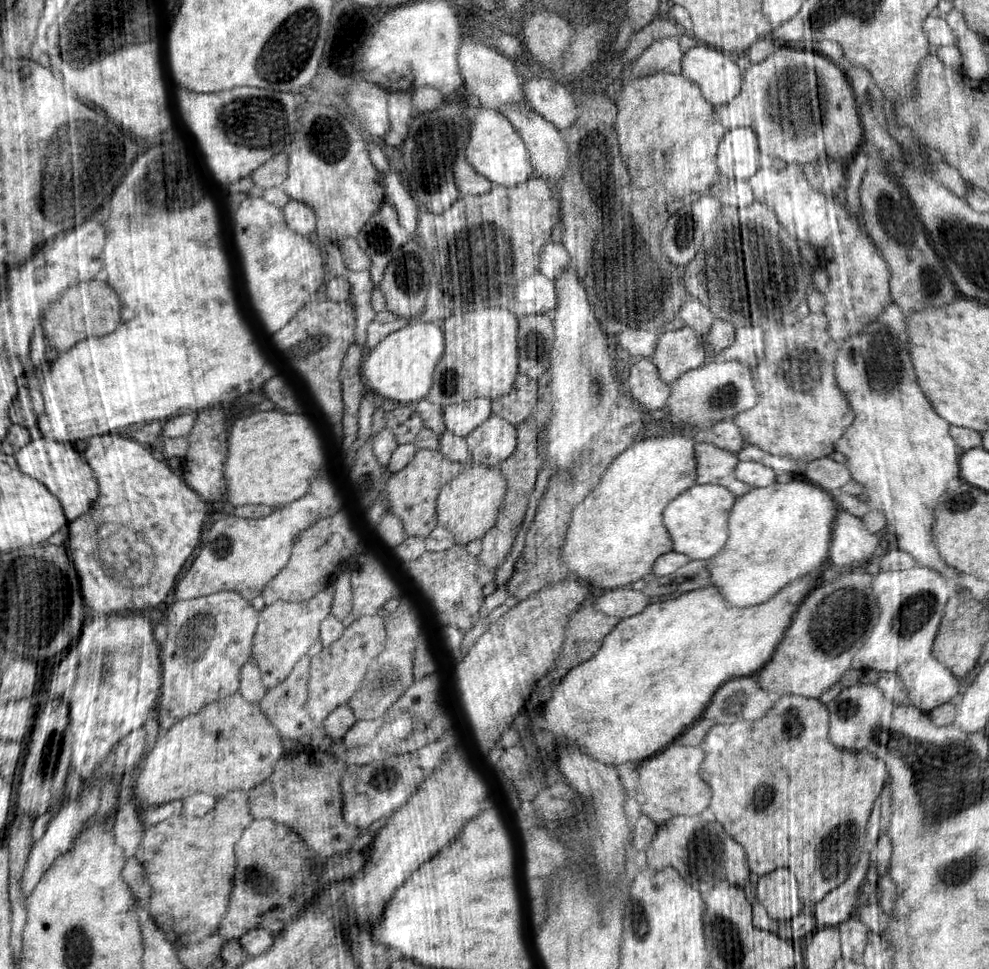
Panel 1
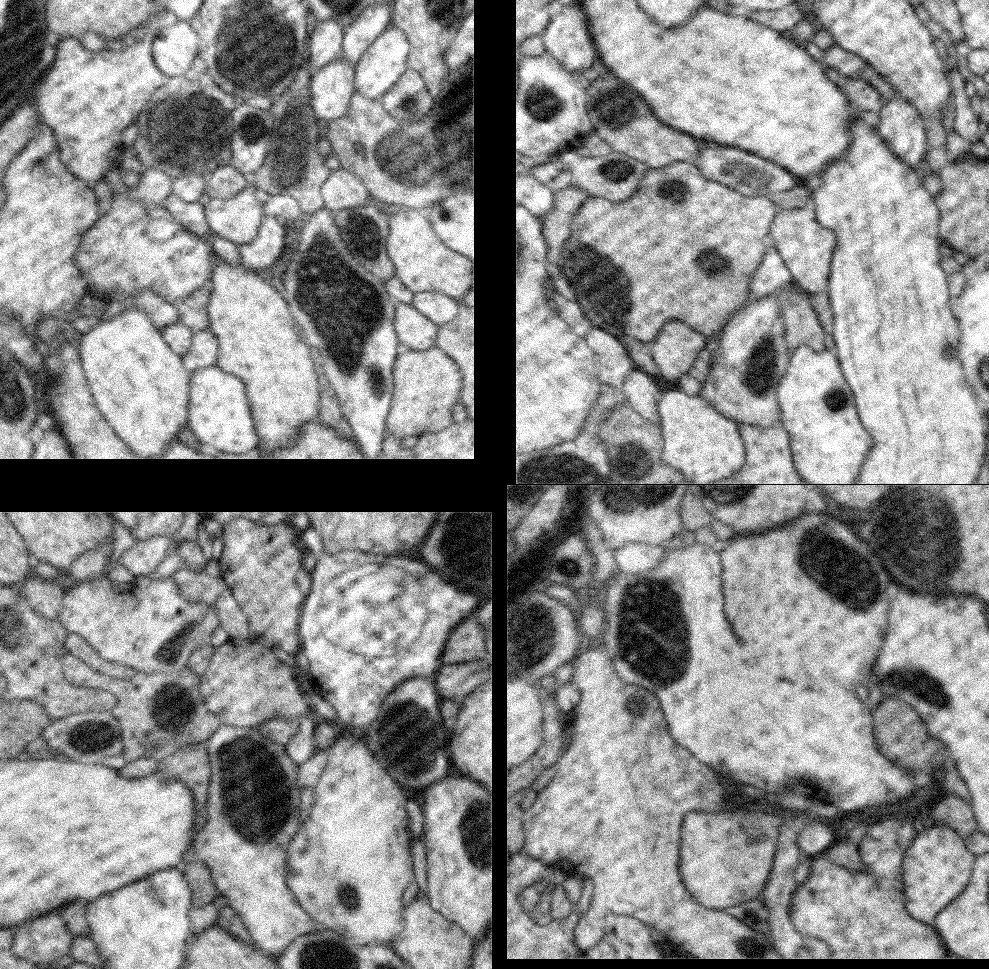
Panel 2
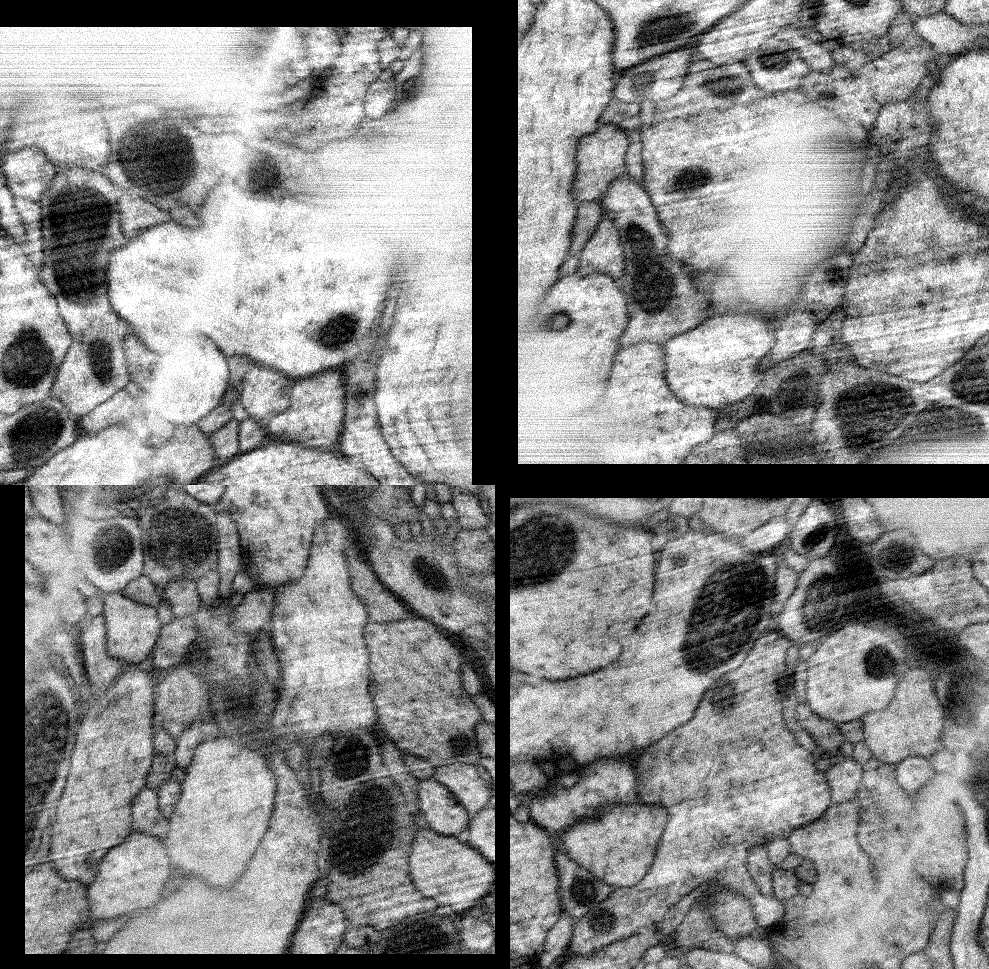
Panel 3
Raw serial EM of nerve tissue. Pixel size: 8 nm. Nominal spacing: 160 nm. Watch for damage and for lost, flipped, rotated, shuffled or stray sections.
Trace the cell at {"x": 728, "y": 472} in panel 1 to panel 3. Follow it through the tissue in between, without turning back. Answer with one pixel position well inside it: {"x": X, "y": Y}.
{"x": 146, "y": 814}

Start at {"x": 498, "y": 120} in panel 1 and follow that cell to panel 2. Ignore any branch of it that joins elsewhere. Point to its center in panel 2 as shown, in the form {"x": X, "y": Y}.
{"x": 378, "y": 68}

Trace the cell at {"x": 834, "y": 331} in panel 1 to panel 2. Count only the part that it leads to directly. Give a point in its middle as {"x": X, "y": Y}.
{"x": 88, "y": 99}

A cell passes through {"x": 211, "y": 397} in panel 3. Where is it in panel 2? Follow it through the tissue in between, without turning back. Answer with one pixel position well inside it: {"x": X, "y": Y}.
{"x": 138, "y": 927}

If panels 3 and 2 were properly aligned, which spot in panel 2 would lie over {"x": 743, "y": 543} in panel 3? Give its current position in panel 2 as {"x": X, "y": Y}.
{"x": 638, "y": 549}

